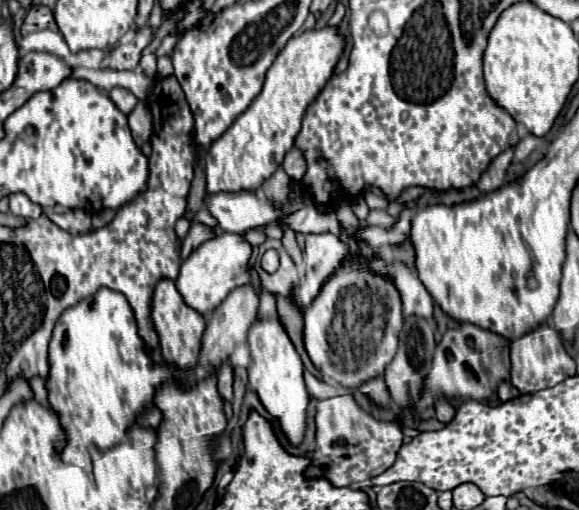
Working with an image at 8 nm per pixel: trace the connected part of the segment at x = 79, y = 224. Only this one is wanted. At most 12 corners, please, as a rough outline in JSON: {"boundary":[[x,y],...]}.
{"boundary":[[68,210],[46,216],[70,234],[86,234],[90,216],[84,210]]}

